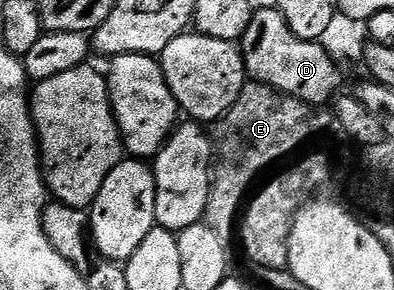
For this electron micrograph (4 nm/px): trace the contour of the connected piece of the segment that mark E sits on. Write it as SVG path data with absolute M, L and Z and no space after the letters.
M244 85L237 103L224 117L214 122L212 129L215 130L210 130L209 133L213 146L213 176L206 225L213 227L213 231L217 231L217 235L224 239L230 238L234 229L236 232L237 218L248 196L247 188L250 187L251 180L262 169L269 168L274 161L281 160L286 153L293 152L302 141L309 140L314 133L323 133L334 125L336 128L336 114L334 117L329 110L327 107L316 108L268 85Z

